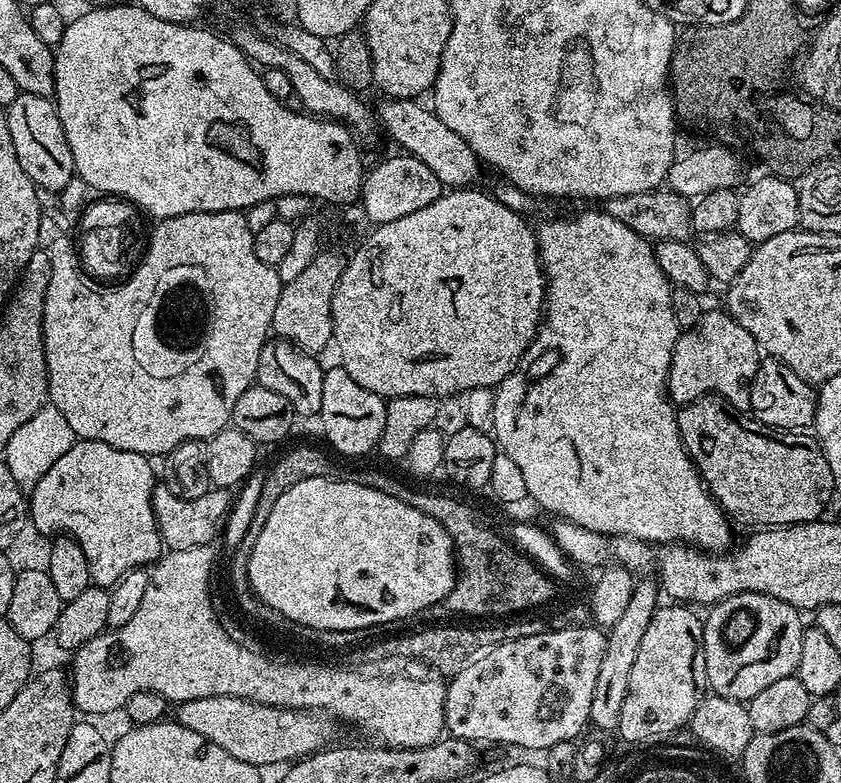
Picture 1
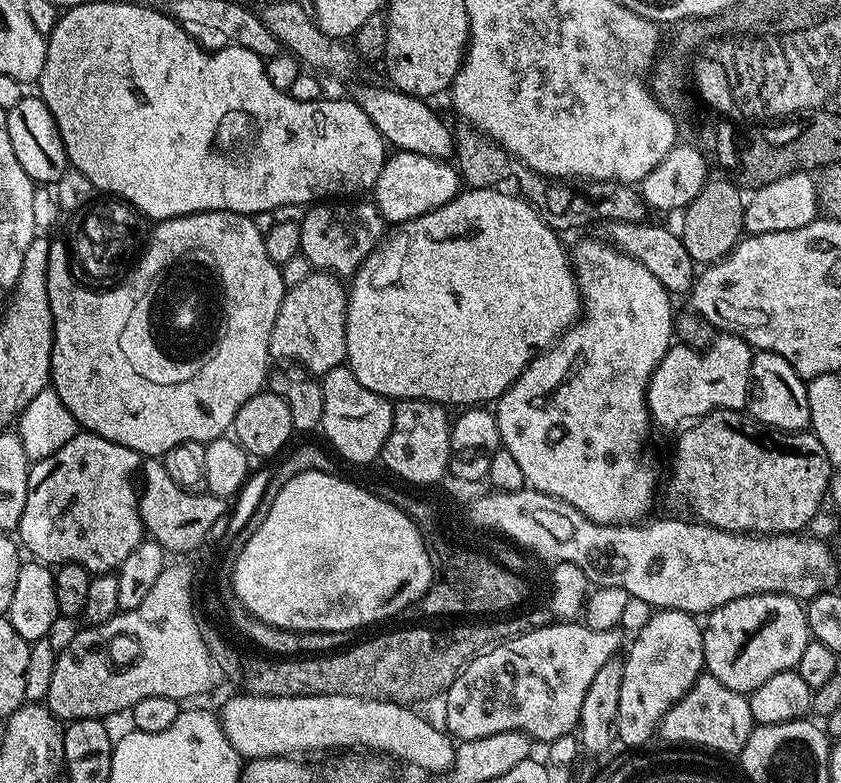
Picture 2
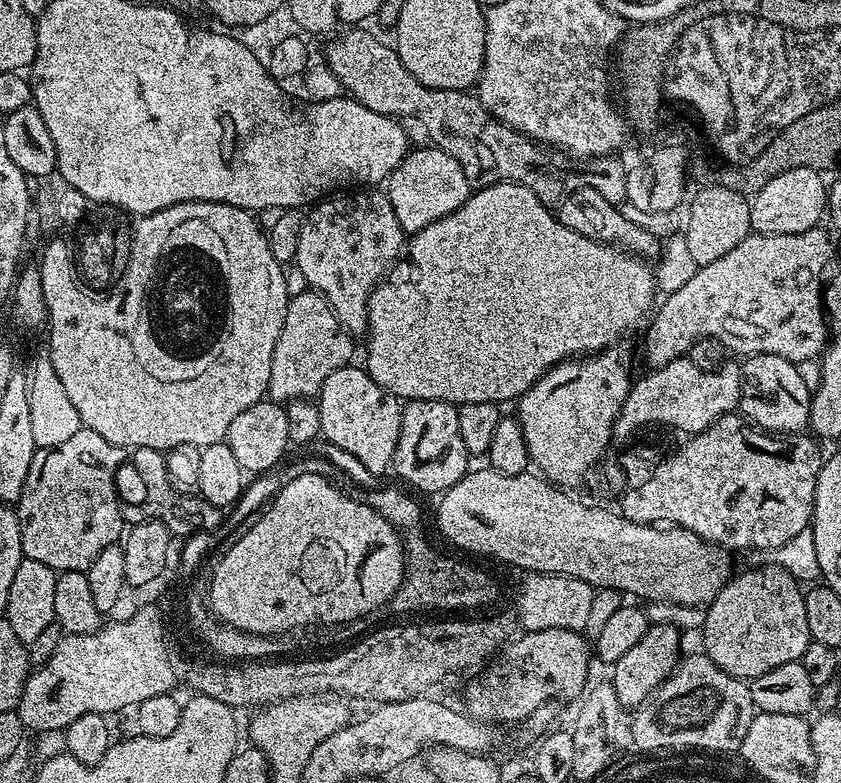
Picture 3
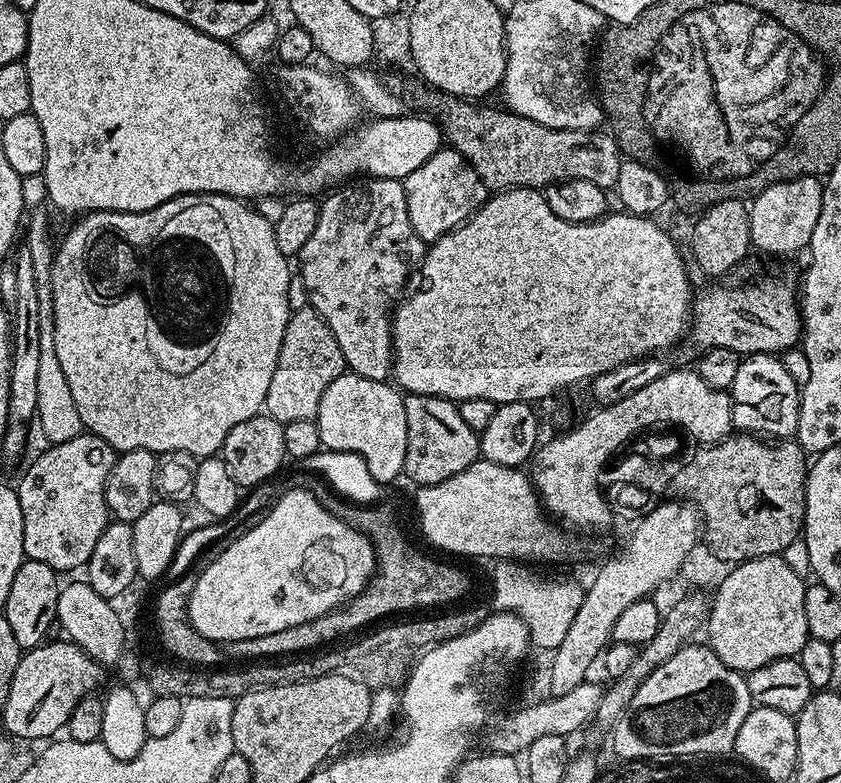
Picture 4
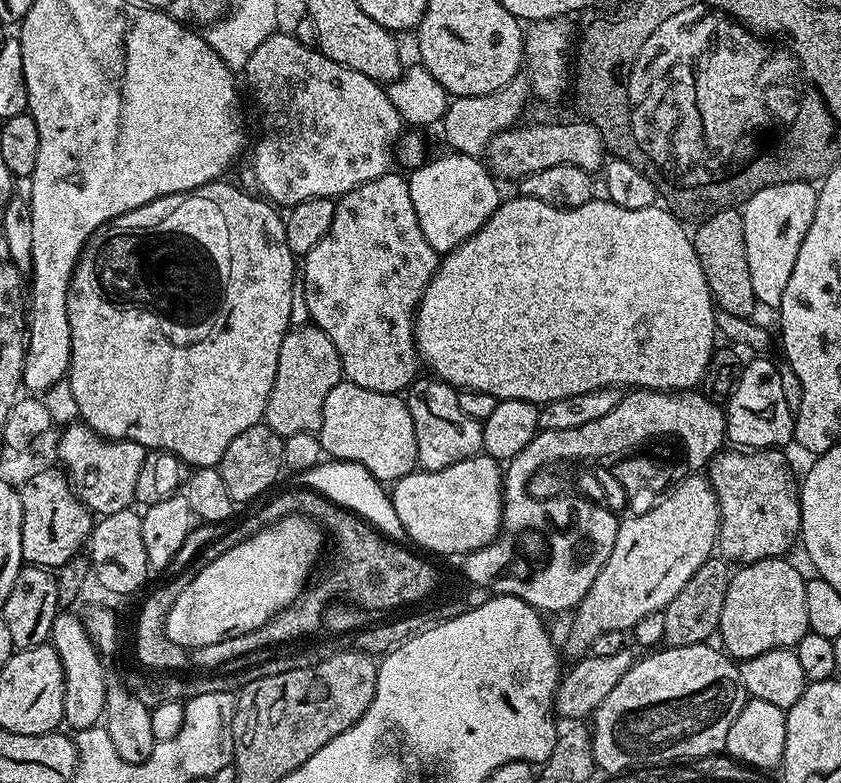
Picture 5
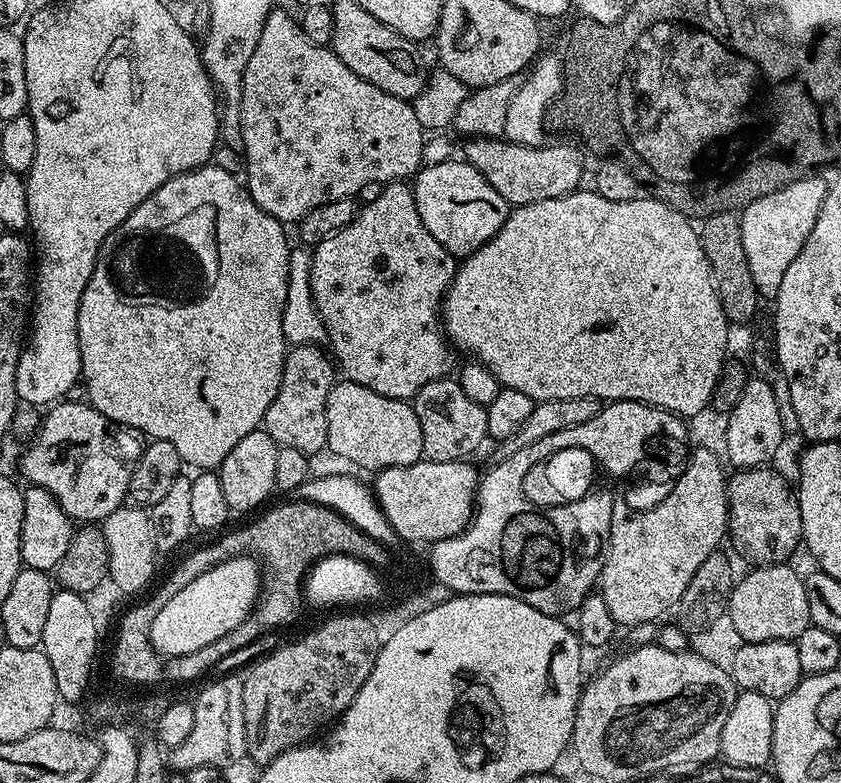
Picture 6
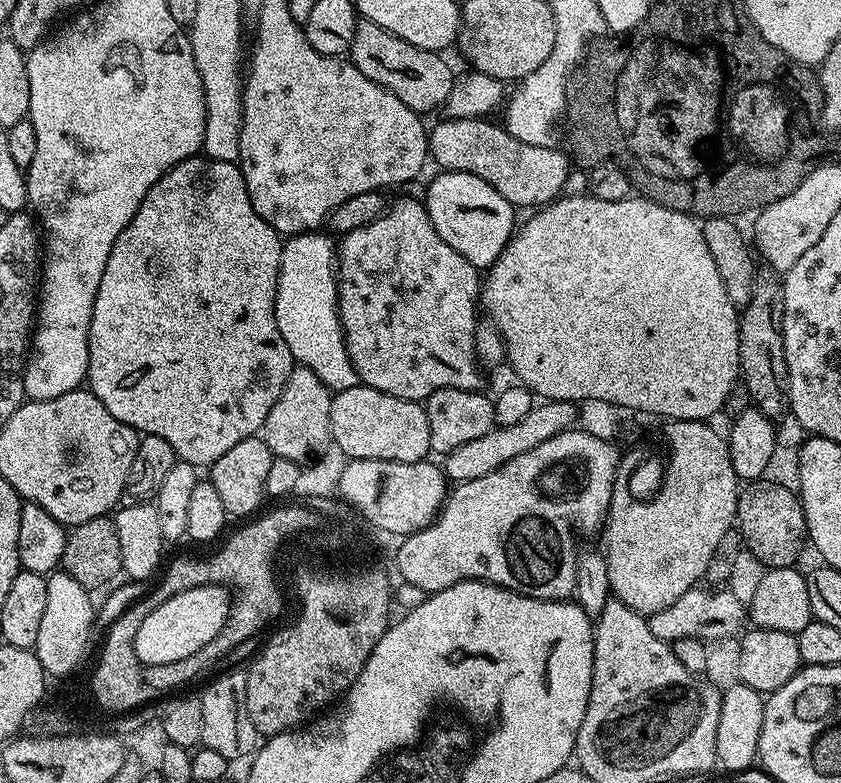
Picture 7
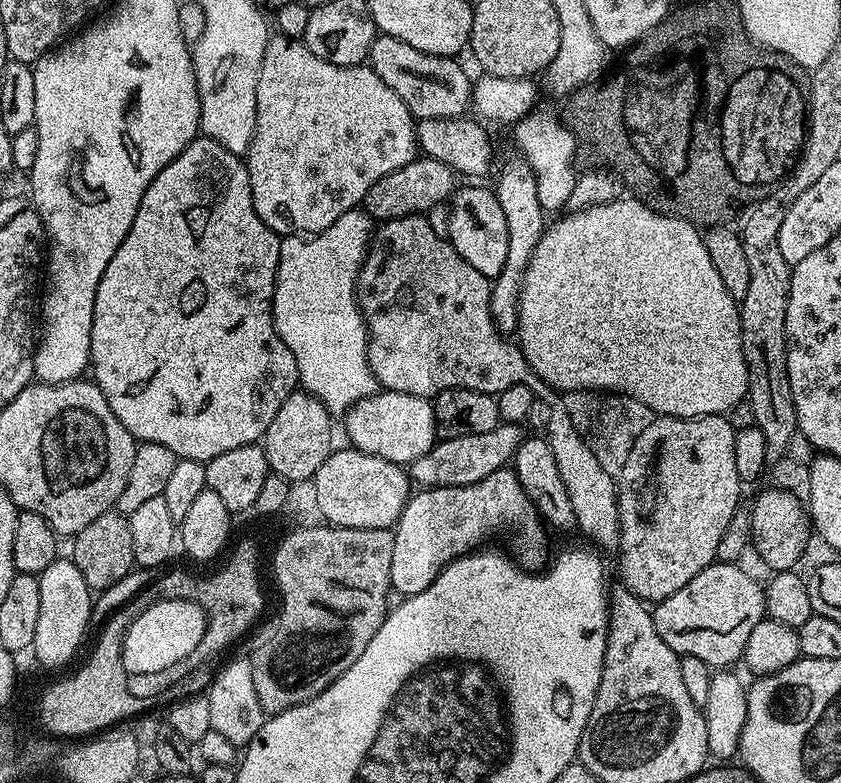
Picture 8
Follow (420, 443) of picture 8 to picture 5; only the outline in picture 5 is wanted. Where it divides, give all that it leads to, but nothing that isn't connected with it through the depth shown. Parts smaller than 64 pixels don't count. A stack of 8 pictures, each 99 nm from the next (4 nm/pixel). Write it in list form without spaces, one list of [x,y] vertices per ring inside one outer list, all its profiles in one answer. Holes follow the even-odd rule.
[[[341,379],[322,406],[320,444],[331,459],[360,463],[381,482],[395,482],[417,471],[418,442],[414,438],[414,418],[399,395],[378,390],[362,390],[354,382]]]

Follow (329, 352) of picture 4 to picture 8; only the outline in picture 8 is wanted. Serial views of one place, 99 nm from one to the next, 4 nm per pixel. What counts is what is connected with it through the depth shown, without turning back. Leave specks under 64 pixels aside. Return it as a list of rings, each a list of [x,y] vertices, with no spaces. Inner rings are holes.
[[[303,390],[290,393],[286,402],[278,406],[274,422],[266,426],[262,437],[262,447],[269,469],[289,482],[313,479],[318,466],[322,466],[322,462],[326,462],[326,458],[334,450],[332,420],[333,413],[328,412],[322,402],[318,402],[318,398]]]

